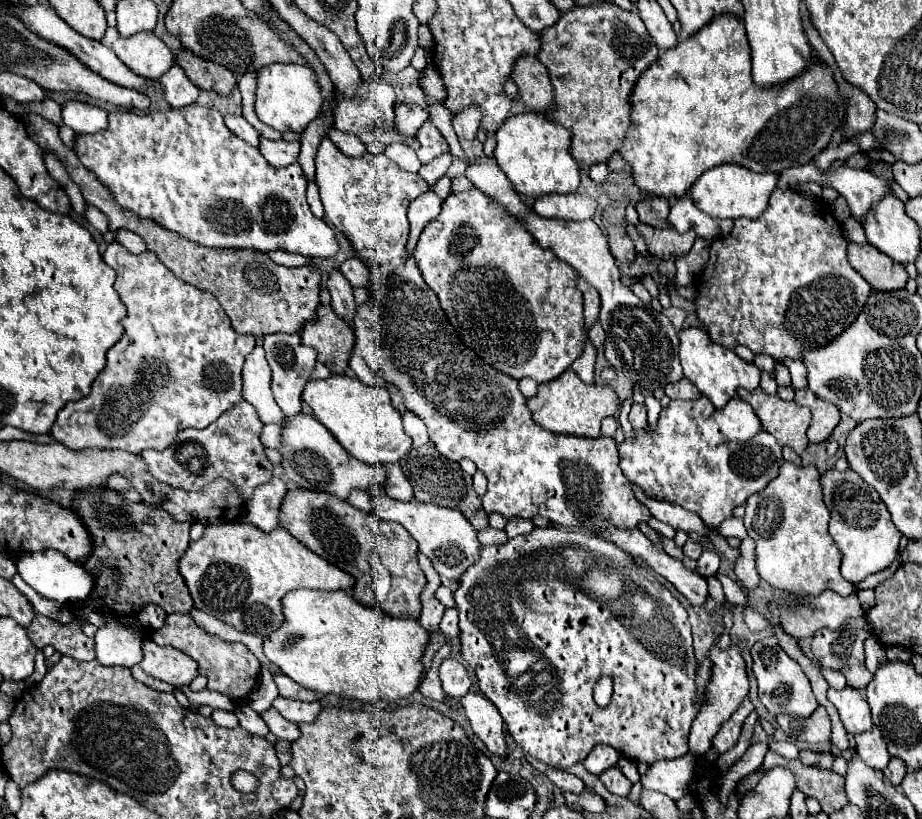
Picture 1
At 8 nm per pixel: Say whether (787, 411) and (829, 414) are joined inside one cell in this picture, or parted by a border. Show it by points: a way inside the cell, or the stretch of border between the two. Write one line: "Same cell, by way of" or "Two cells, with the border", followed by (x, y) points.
Two cells, with the border (794, 401), (795, 404), (807, 407), (811, 411), (812, 420), (809, 429), (807, 430), (807, 438), (809, 439), (810, 443)

